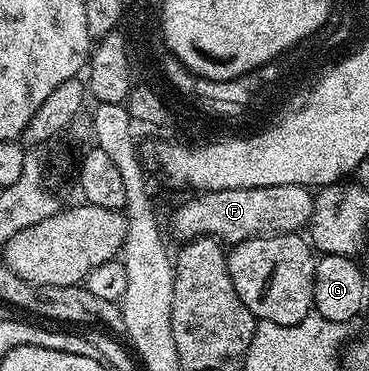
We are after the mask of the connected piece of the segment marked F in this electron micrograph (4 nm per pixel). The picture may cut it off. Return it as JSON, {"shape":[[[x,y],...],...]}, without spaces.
{"shape":[[[271,185],[241,189],[219,189],[194,194],[173,215],[173,235],[180,241],[212,237],[222,244],[242,243],[256,235],[297,233],[313,216],[314,192],[308,187]]]}

